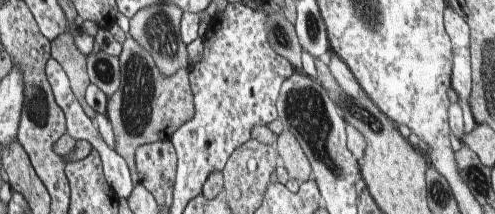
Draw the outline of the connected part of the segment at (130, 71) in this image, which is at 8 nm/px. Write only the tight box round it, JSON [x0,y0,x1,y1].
[106,35,195,186]

